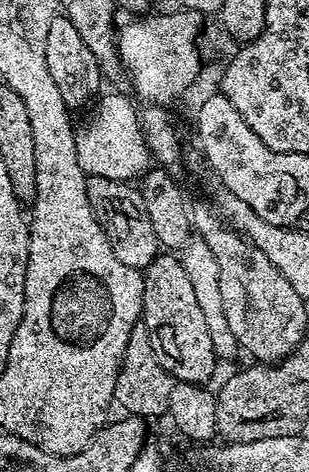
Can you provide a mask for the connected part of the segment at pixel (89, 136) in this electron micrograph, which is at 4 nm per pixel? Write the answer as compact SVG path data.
M104 93L91 118L76 129L76 154L86 175L112 180L134 181L148 171L151 164L144 128L139 112L121 94Z

